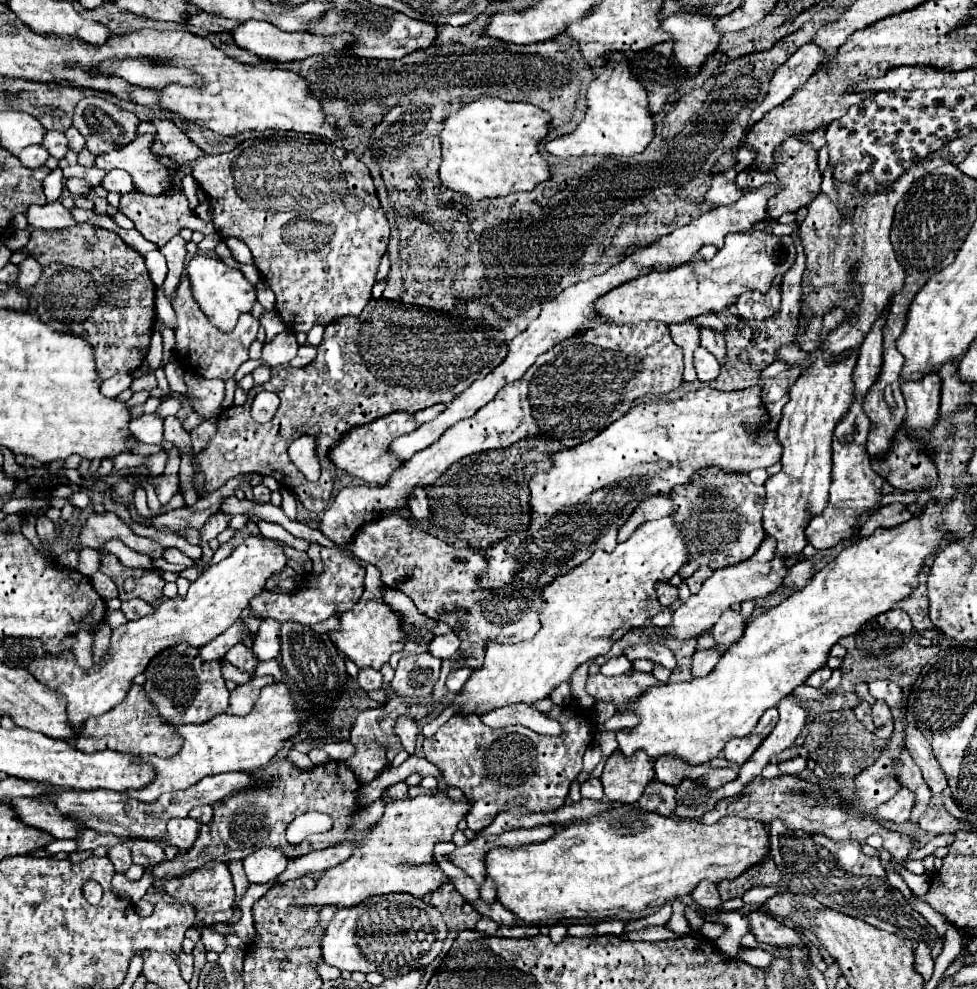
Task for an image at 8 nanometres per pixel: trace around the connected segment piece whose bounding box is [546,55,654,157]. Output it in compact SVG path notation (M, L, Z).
M610 57L604 67L600 67L596 81L590 83L588 87L588 107L586 107L586 117L582 123L564 137L558 137L550 143L546 143L546 149L556 155L556 157L582 157L582 155L636 155L642 153L654 137L654 115L648 109L648 91L646 87L636 81L636 77L630 71L628 57Z

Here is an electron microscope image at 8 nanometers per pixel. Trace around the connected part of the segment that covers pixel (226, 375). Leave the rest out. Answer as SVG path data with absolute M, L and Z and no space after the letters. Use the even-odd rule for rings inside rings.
M182 279L174 299L172 299L172 307L176 311L176 357L180 363L186 363L184 369L206 377L206 379L222 379L228 381L236 369L248 361L248 347L252 345L252 341L256 339L258 333L258 319L254 319L252 315L244 315L240 317L236 329L232 333L222 333L220 329L216 329L208 319L204 319L204 313L200 313L200 307L196 305L194 297L192 297L192 289L190 289L190 281Z

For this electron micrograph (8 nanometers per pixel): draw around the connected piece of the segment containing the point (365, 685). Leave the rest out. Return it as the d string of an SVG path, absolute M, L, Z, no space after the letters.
M360 669L358 673L358 685L364 689L364 691L374 691L374 689L380 689L384 685L382 681L382 673L376 671L376 669Z

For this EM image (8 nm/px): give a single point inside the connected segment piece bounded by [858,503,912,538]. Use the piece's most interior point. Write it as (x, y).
(891, 515)

